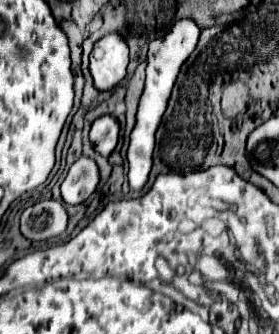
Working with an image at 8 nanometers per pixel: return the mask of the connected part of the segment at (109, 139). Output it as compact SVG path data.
M103 115L99 119L95 119L95 123L91 125L91 143L95 147L97 153L101 153L103 157L109 157L111 151L115 149L117 141L119 141L119 123L113 115Z

